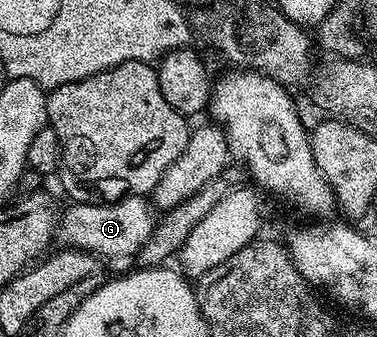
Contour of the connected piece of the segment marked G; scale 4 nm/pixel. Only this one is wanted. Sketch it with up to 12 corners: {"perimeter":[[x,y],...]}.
{"perimeter":[[149,200],[63,208],[55,238],[97,257],[135,256],[152,235]]}

